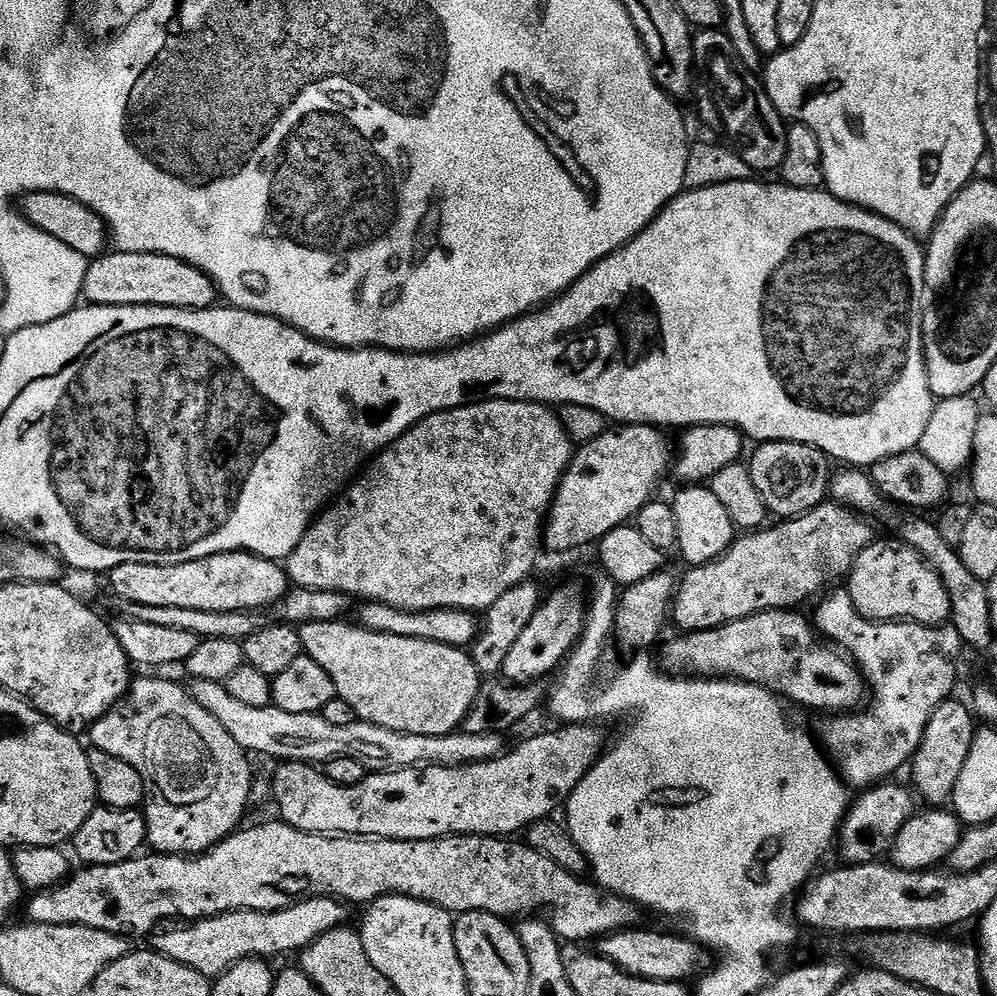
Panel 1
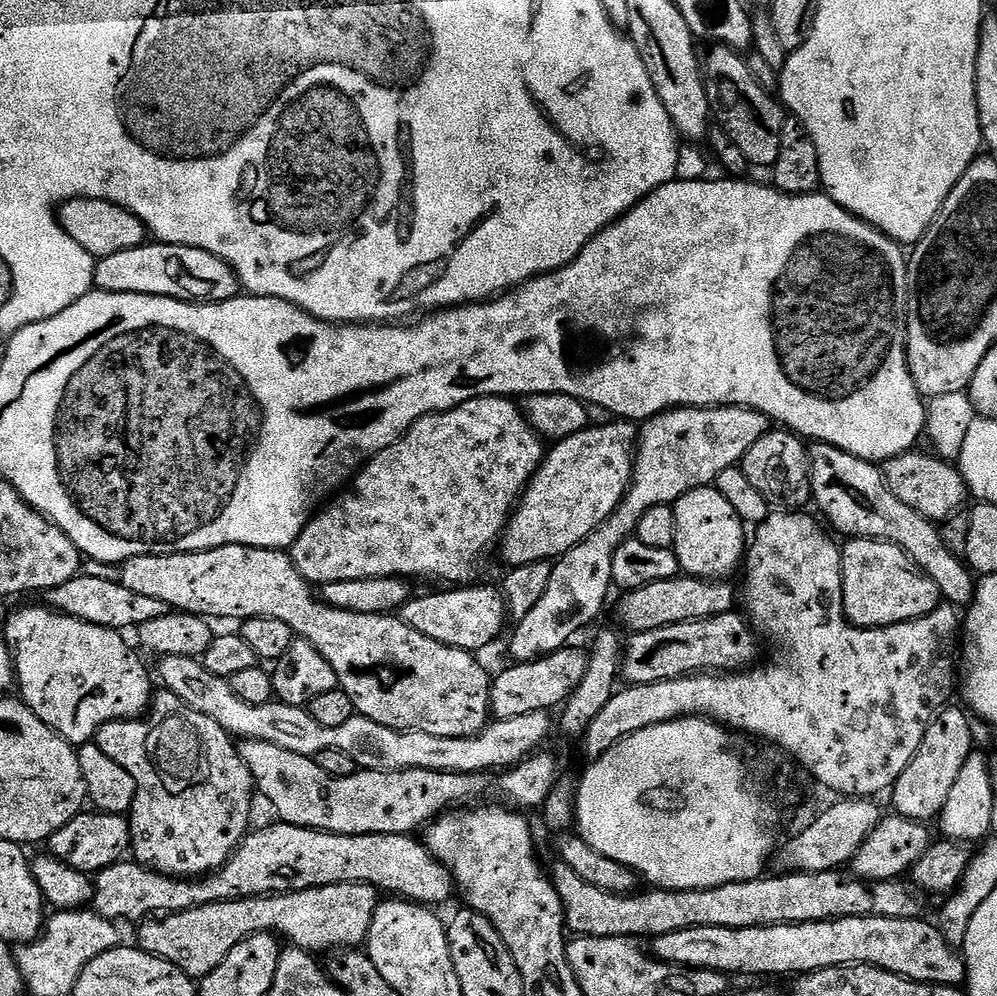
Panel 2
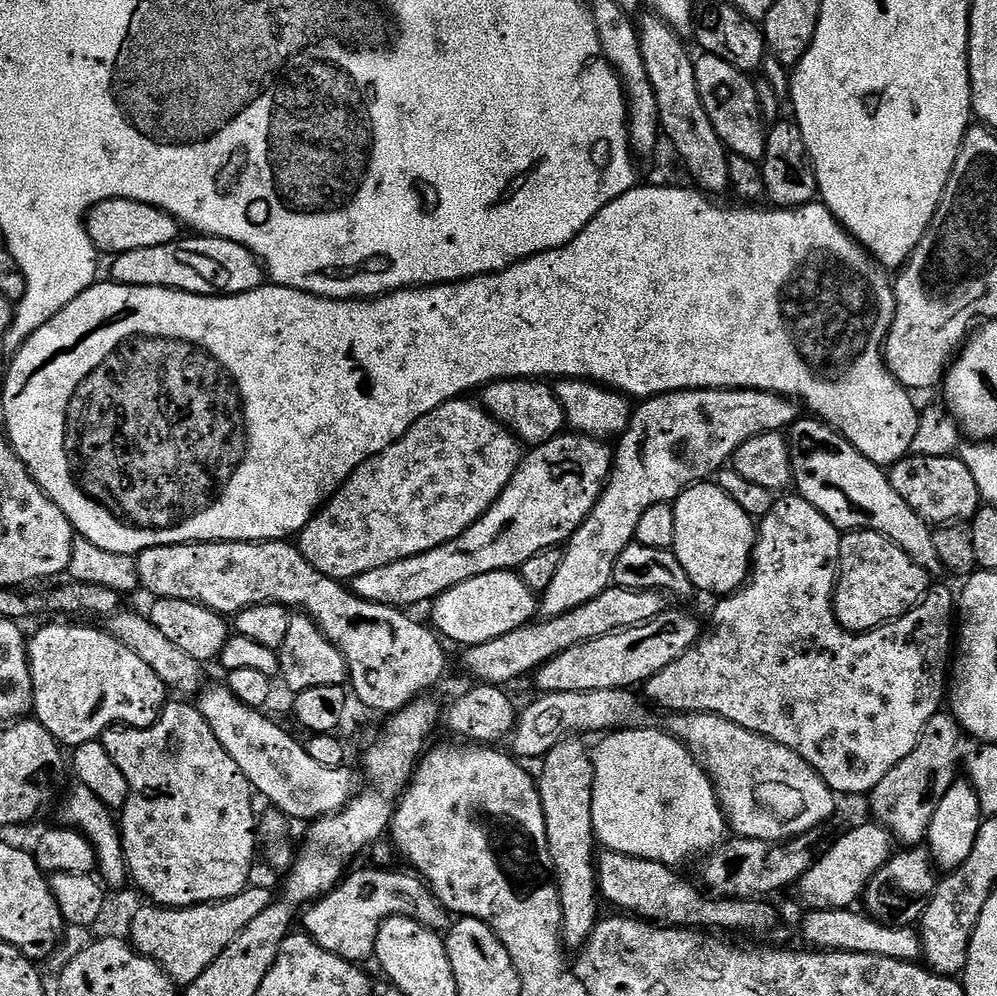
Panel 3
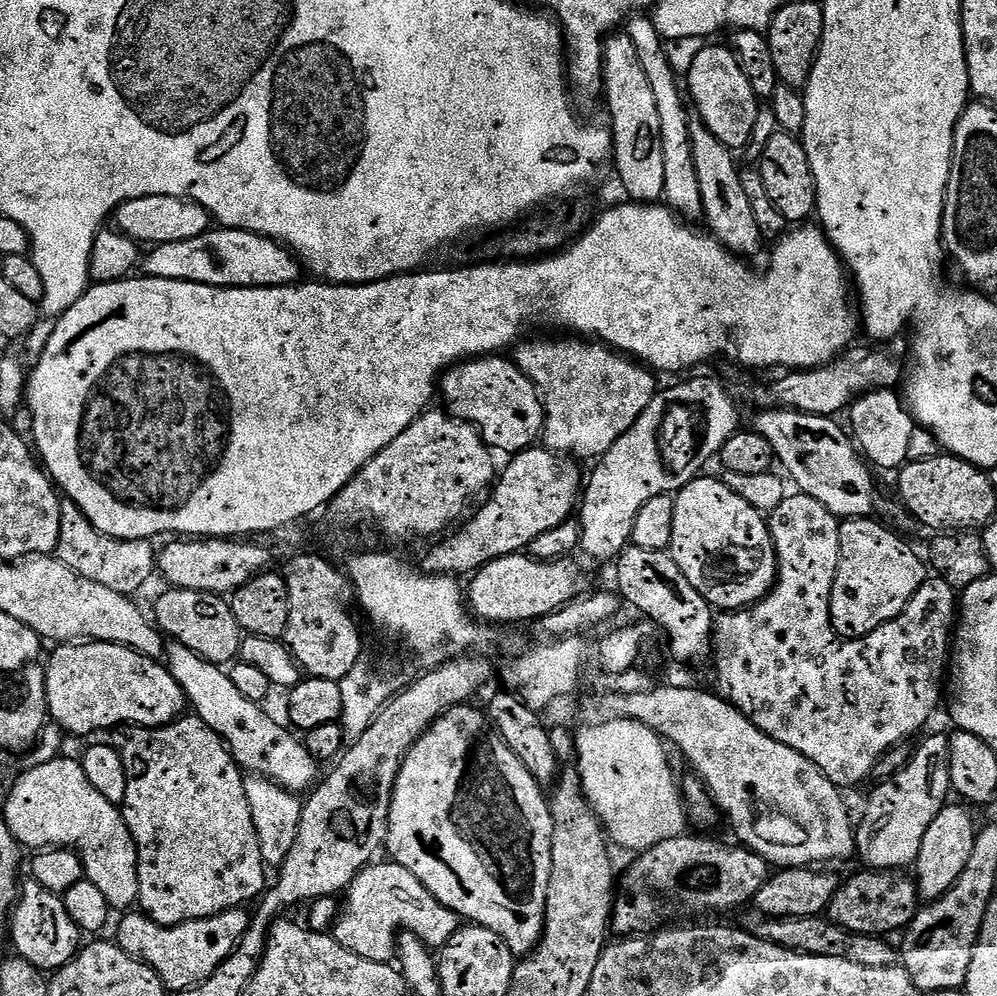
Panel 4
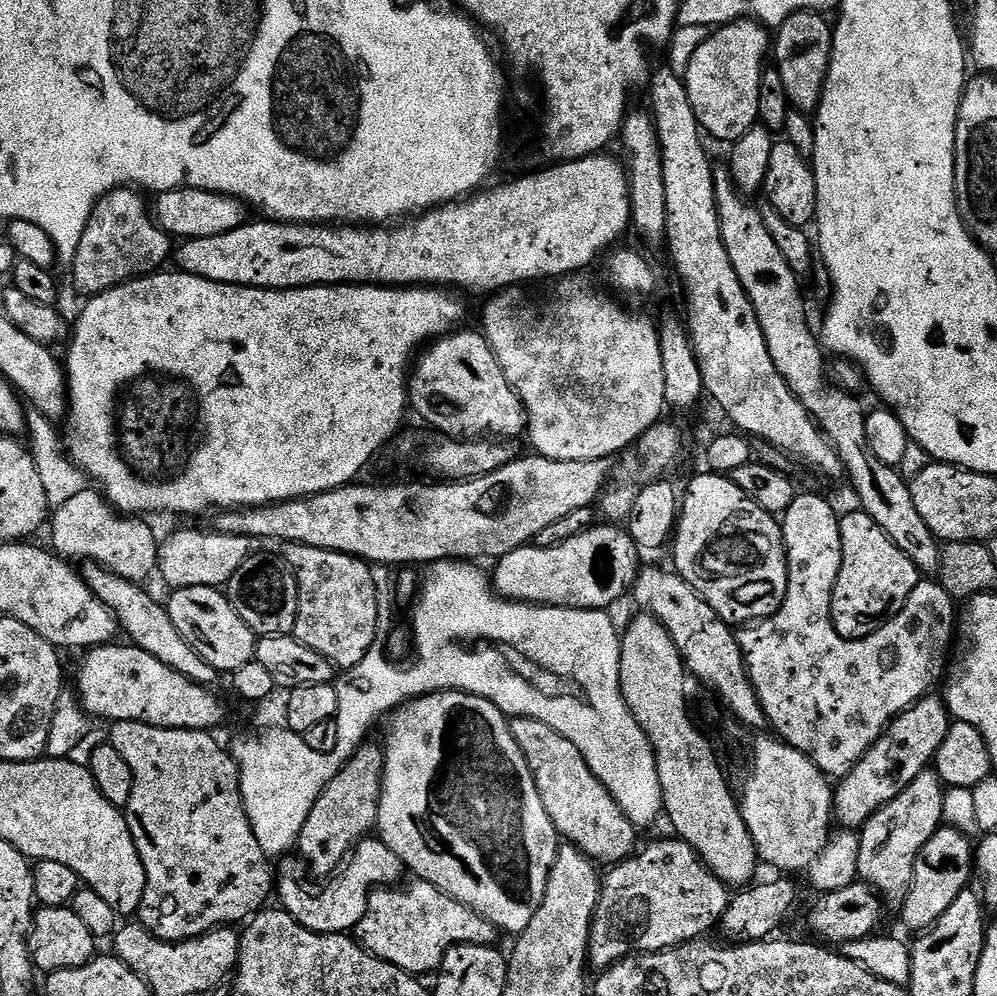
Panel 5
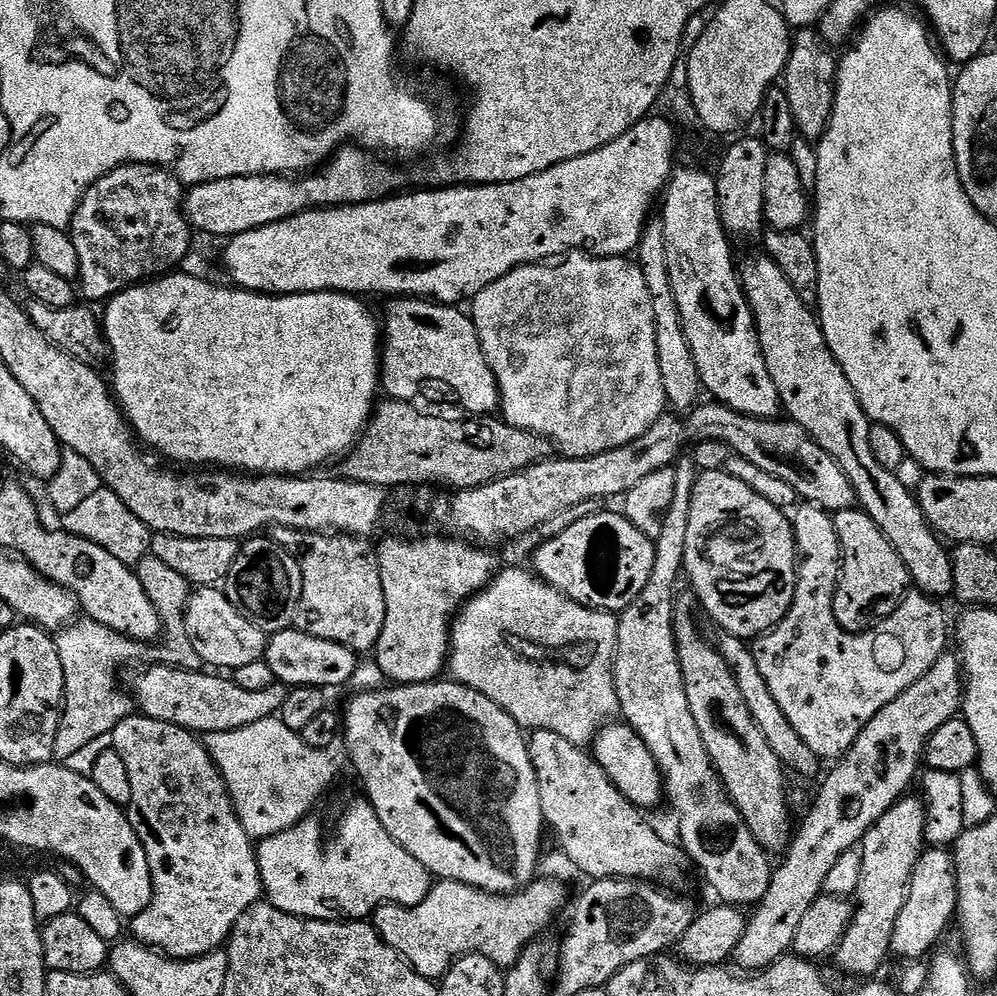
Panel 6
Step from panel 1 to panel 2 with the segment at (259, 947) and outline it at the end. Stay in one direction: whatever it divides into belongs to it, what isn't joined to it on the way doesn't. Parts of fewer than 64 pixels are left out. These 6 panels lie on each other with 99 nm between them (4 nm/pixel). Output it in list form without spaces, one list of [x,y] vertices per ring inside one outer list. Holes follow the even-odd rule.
[[[331,884],[321,888],[307,888],[301,892],[280,892],[277,896],[247,896],[245,900],[227,900],[217,904],[207,904],[191,908],[185,912],[174,912],[149,918],[139,925],[138,947],[151,956],[162,958],[178,970],[193,978],[203,978],[211,974],[247,936],[259,932],[271,932],[297,948],[313,954],[331,953],[333,950],[356,950],[368,939],[370,922],[376,913],[377,889],[368,884]]]

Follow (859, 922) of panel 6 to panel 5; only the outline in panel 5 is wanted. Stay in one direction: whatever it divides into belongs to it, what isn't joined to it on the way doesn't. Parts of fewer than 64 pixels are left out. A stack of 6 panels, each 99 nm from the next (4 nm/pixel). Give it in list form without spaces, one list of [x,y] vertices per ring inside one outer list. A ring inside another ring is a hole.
[[[925,770],[922,774],[918,774],[918,778],[914,778],[914,782],[910,782],[910,786],[906,786],[906,790],[902,790],[902,794],[898,794],[898,798],[886,802],[886,806],[879,808],[864,823],[864,827],[859,829],[860,849],[858,850],[857,877],[863,883],[869,884],[871,888],[875,888],[887,903],[889,900],[890,903],[896,904],[895,906],[903,905],[908,888],[912,885],[914,862],[922,846],[930,842],[932,835],[944,824],[942,806],[945,791],[945,785],[941,784],[939,774],[935,770]]]

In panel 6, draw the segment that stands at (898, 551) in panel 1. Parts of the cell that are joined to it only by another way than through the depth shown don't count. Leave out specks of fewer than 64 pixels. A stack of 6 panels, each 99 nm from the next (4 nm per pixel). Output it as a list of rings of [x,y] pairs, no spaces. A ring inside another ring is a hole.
[[[859,507],[847,508],[835,513],[832,516],[832,521],[834,522],[834,530],[838,534],[842,561],[838,569],[840,580],[835,581],[836,595],[832,597],[834,618],[838,622],[838,626],[842,626],[847,632],[866,632],[890,614],[894,614],[894,610],[898,610],[901,600],[910,591],[908,571],[902,558],[898,558],[898,550],[894,550],[894,546],[882,534],[882,530],[878,530],[875,522]]]

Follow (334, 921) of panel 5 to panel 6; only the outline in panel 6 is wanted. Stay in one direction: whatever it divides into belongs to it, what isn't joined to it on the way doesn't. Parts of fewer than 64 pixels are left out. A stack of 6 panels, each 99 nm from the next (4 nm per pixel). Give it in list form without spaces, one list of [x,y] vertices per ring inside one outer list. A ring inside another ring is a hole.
[[[366,798],[359,799],[341,814],[340,825],[336,828],[336,845],[329,852],[324,845],[324,828],[313,818],[302,819],[290,830],[259,841],[256,861],[267,903],[286,914],[307,920],[347,922],[371,917],[384,904],[413,908],[428,897],[434,883],[432,873],[422,866],[422,862],[418,862],[418,858],[414,858],[414,854],[410,854],[410,850],[398,846],[398,842],[386,834],[386,826],[378,822],[378,814],[372,803]]]

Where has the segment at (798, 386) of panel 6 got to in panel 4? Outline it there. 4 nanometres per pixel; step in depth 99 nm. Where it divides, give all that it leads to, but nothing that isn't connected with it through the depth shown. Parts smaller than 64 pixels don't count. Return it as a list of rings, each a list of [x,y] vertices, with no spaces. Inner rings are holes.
[[[698,118],[689,119],[692,157],[698,169],[698,182],[702,186],[703,219],[708,220],[707,231],[715,236],[716,241],[727,248],[733,256],[749,258],[756,256],[764,248],[764,236],[758,218],[754,218],[754,206],[746,198],[740,177],[741,165],[736,165],[733,149],[727,148]]]

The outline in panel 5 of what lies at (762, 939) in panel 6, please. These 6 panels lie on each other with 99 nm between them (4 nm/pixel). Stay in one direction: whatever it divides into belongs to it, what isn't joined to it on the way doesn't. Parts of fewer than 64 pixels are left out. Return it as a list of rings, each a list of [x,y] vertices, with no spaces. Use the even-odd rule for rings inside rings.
[[[936,694],[924,696],[917,704],[910,705],[902,715],[895,716],[874,742],[874,746],[870,746],[870,750],[866,750],[866,754],[860,759],[858,766],[854,766],[854,770],[839,777],[832,793],[832,815],[835,823],[844,830],[859,830],[879,808],[886,806],[886,802],[898,798],[898,794],[902,794],[902,790],[906,790],[906,786],[910,786],[910,782],[914,782],[914,778],[918,778],[918,774],[925,772],[935,761],[938,746],[942,746],[948,733],[949,723],[948,706]]]

